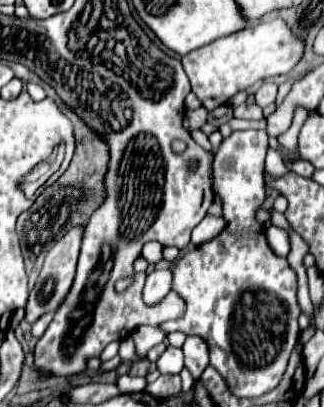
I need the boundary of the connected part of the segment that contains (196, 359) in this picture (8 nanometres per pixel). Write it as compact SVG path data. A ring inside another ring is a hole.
M189 335L183 345L183 353L185 353L185 367L191 371L195 379L199 379L205 367L209 365L207 343L203 343L203 339L199 339L197 335Z

